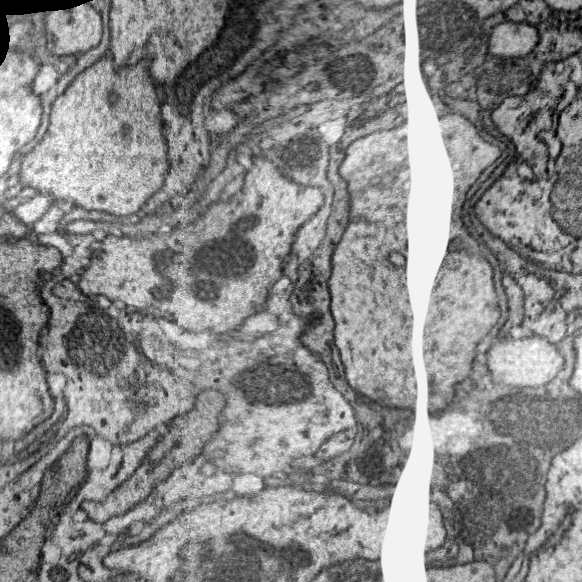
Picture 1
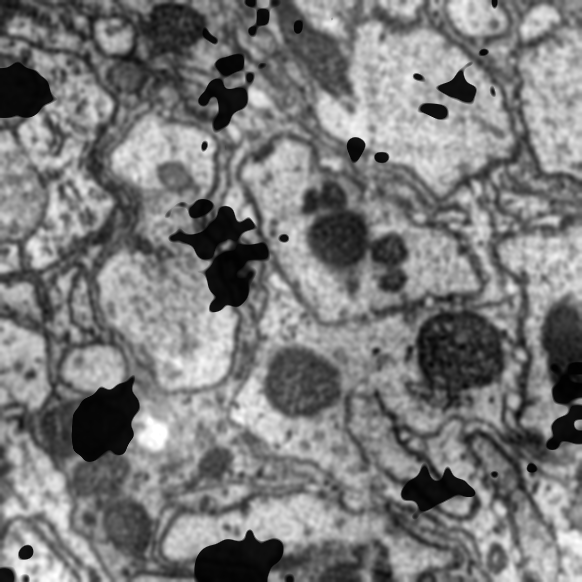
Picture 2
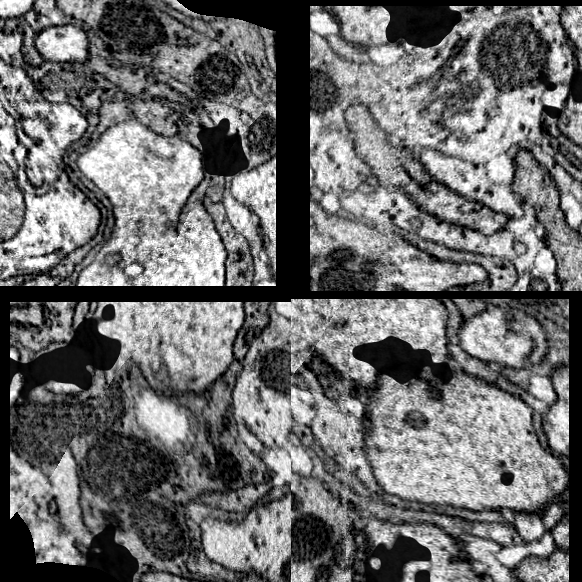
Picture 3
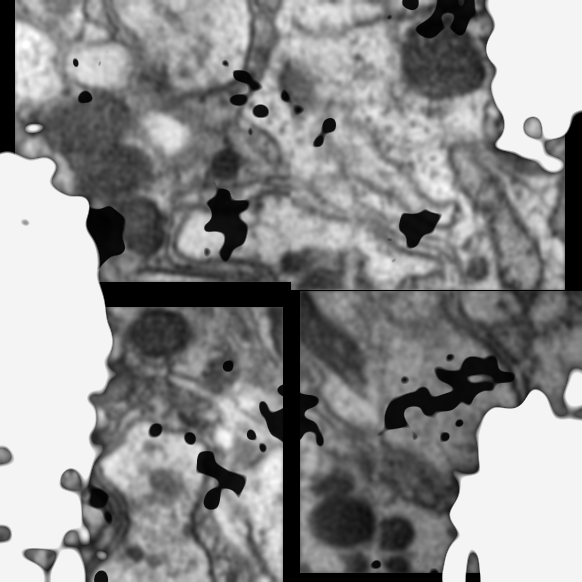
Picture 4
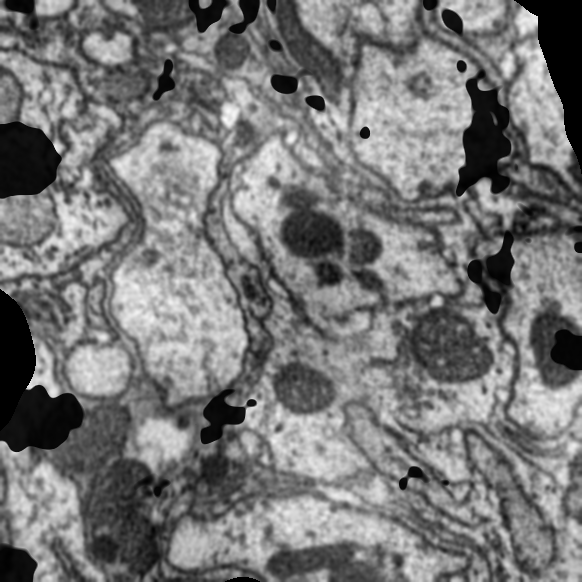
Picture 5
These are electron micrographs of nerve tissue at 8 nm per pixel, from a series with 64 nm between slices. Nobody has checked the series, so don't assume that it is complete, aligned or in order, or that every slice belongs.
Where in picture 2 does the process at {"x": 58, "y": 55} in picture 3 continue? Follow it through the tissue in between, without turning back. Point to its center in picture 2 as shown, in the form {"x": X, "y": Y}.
{"x": 115, "y": 37}

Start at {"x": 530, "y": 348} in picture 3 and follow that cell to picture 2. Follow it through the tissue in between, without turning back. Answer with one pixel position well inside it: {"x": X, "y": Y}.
{"x": 475, "y": 16}

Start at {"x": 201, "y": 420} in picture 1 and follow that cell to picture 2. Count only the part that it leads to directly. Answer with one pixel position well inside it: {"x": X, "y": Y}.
{"x": 367, "y": 422}

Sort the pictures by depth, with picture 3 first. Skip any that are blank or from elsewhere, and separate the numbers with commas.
3, 1, 5, 4, 2

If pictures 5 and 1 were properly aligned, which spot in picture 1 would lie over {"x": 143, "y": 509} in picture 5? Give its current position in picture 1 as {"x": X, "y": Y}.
{"x": 470, "y": 489}

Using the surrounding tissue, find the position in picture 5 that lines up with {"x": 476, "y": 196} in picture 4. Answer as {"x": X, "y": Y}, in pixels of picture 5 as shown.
{"x": 490, "y": 475}

